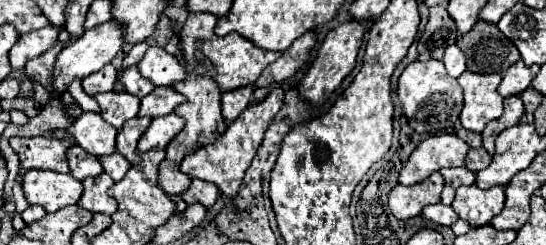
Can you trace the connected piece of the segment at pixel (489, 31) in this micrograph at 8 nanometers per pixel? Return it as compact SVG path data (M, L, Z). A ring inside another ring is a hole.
M479 20L471 32L457 38L457 46L467 56L469 72L505 72L521 54L515 50L515 44L501 34L495 24Z

